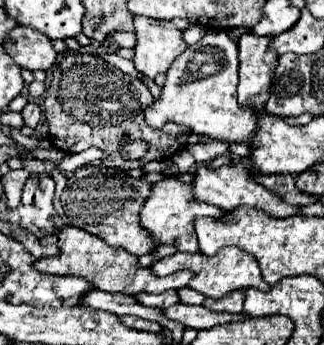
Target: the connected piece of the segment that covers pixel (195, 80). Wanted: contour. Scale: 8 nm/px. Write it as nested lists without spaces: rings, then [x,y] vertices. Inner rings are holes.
[[[209,28],[205,36],[189,46],[169,68],[163,96],[155,104],[147,106],[145,120],[153,128],[163,128],[165,122],[177,122],[191,128],[191,132],[223,140],[223,142],[249,142],[257,126],[257,110],[239,106],[235,98],[235,86],[239,82],[239,58],[237,42],[233,42],[223,30]]]

